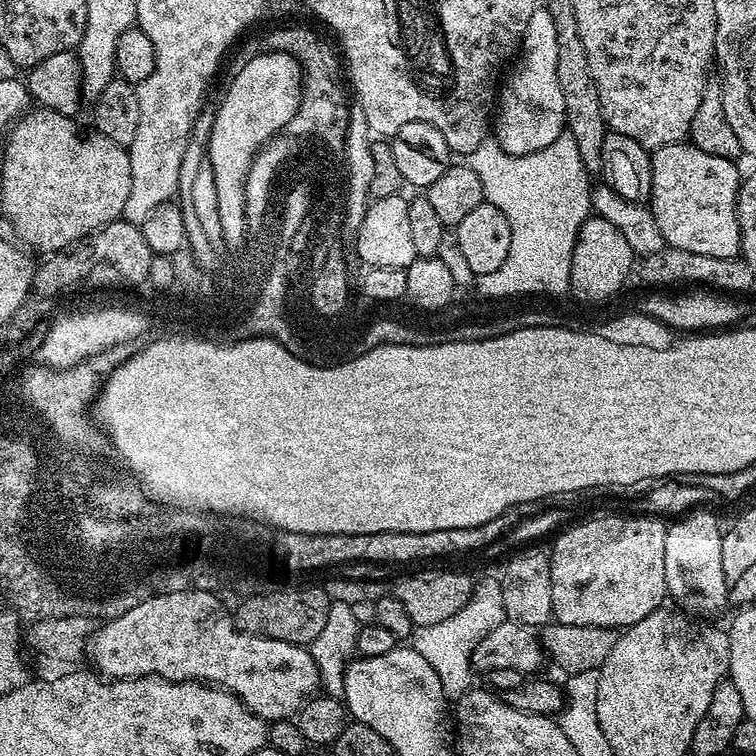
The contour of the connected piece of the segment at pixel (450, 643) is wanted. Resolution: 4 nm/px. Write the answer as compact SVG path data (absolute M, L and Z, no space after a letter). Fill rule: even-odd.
M499 579L484 580L475 585L472 590L472 597L468 604L458 610L446 622L434 622L434 626L422 626L416 628L410 637L411 647L416 649L430 666L434 666L434 674L442 682L442 690L449 701L455 702L462 694L466 694L473 687L474 669L472 667L472 651L494 626L498 626L506 618L504 603L502 602L502 590Z

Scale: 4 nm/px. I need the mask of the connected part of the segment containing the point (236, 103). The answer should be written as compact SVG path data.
M262 52L260 57L252 59L252 64L248 64L244 72L240 72L236 84L232 84L228 104L220 108L220 120L216 120L216 132L212 132L212 148L206 154L210 170L214 170L225 245L243 245L248 231L246 178L250 174L250 166L261 148L294 118L299 102L298 70L296 64L292 64L290 53Z

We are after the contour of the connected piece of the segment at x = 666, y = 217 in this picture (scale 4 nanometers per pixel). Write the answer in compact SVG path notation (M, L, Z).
M690 142L667 144L655 149L652 158L652 195L650 207L654 222L662 232L665 245L711 258L737 258L740 250L740 227L736 217L736 196L740 192L742 175L737 165L726 158L714 158L706 150L698 150Z

